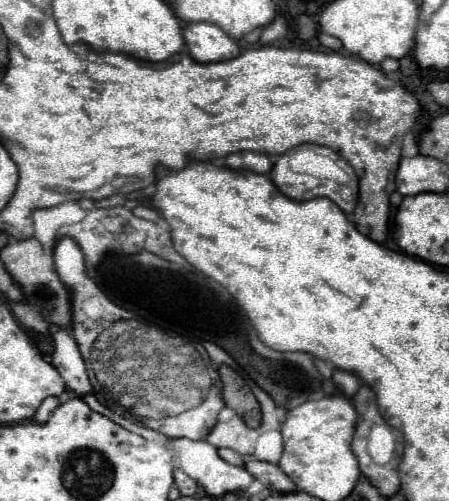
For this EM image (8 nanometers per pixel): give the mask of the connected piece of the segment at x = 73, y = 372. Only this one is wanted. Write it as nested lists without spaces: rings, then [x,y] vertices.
[[[51,324],[49,332],[51,332],[53,342],[55,342],[51,364],[63,376],[63,380],[67,384],[67,390],[77,392],[77,396],[91,394],[93,386],[89,382],[89,376],[87,376],[87,370],[85,370],[85,362],[81,358],[77,342],[69,334],[69,330],[63,328],[63,326]]]

